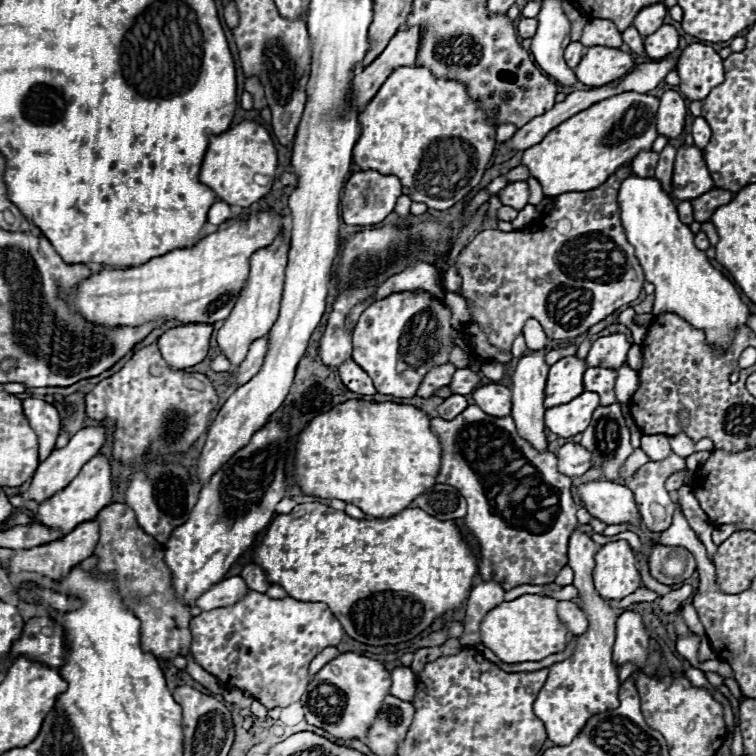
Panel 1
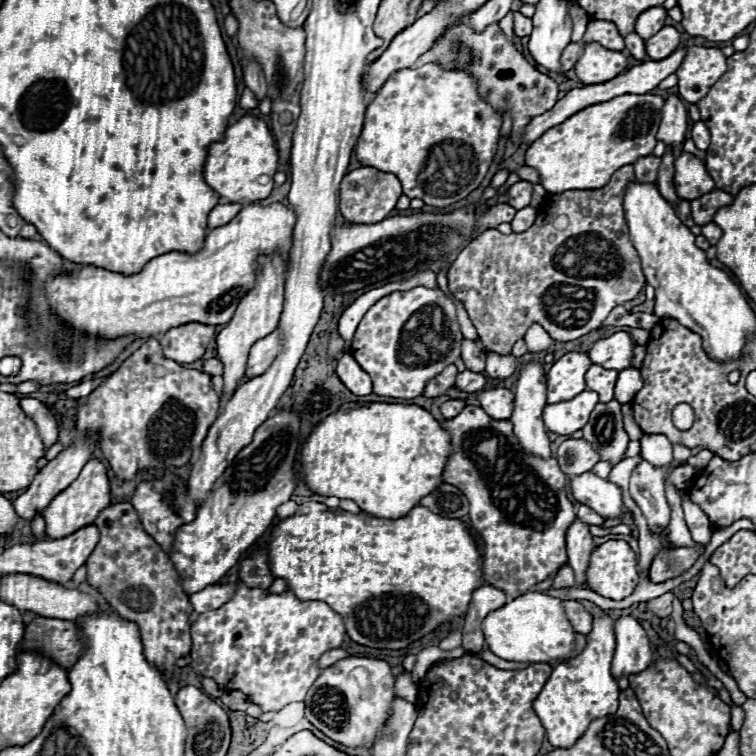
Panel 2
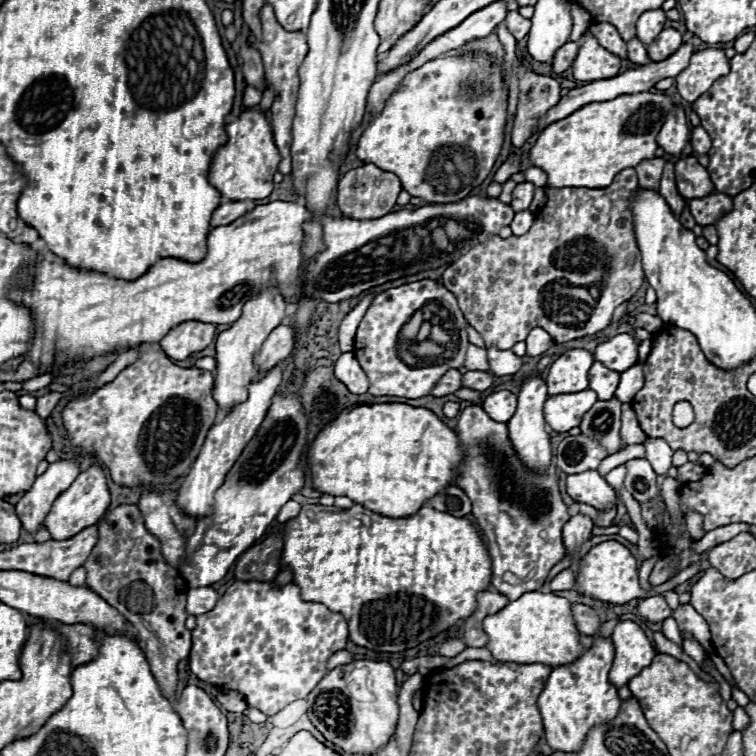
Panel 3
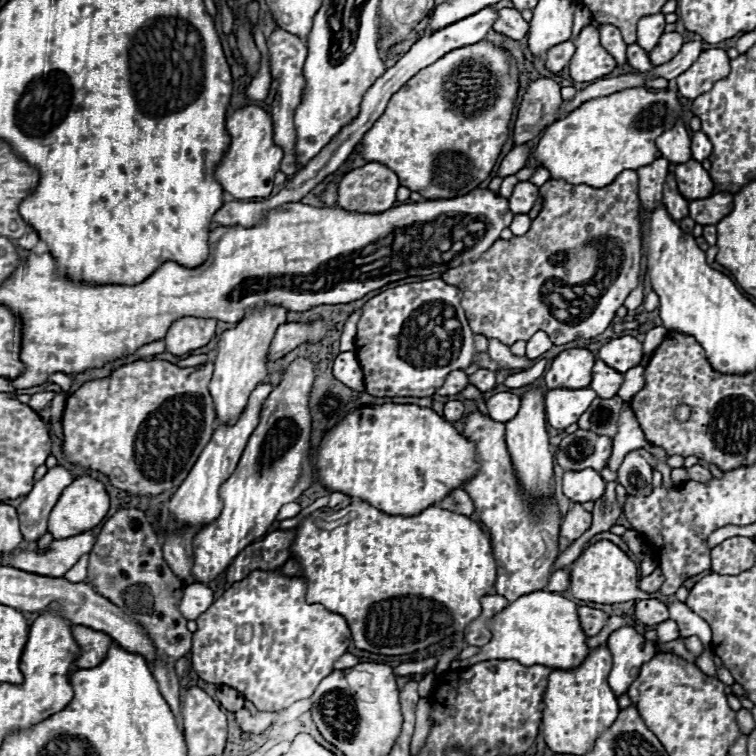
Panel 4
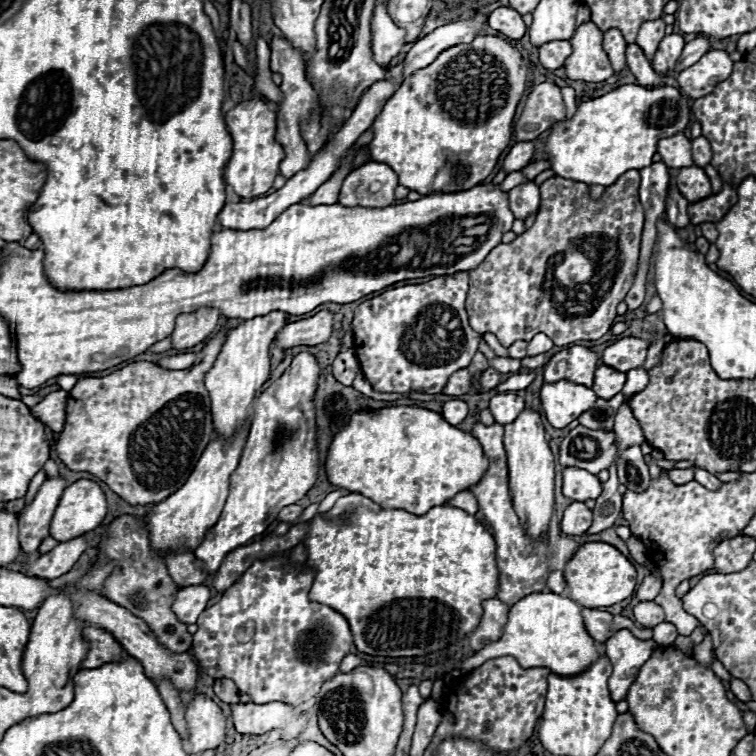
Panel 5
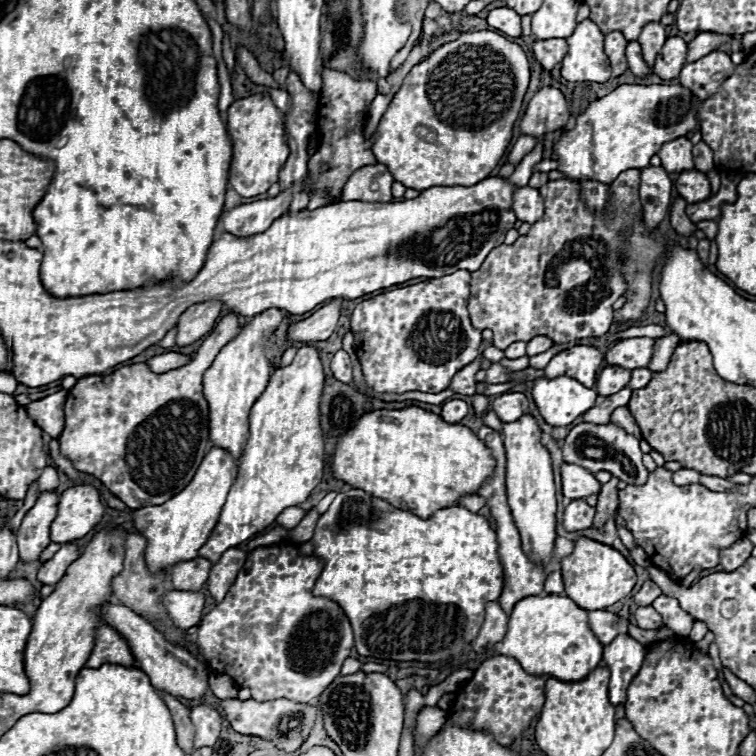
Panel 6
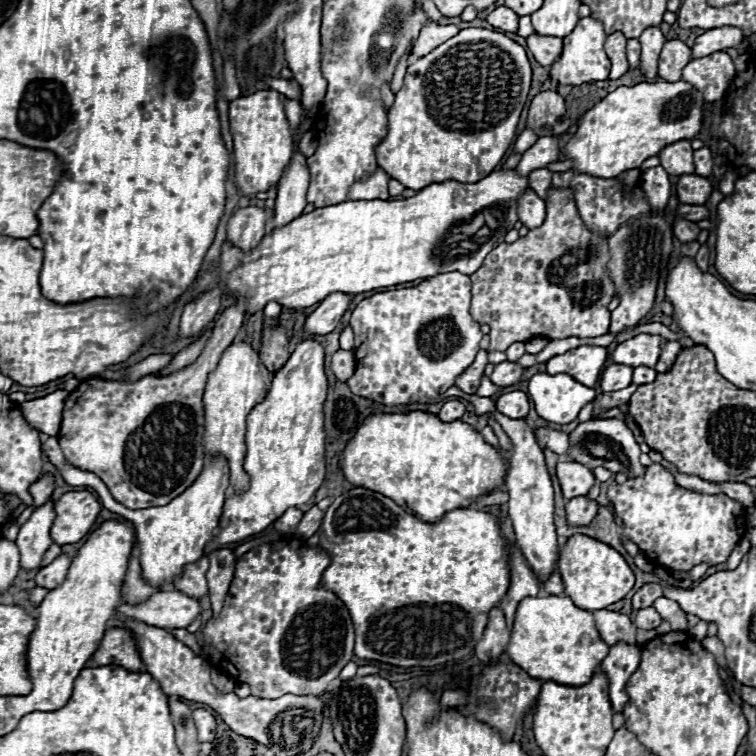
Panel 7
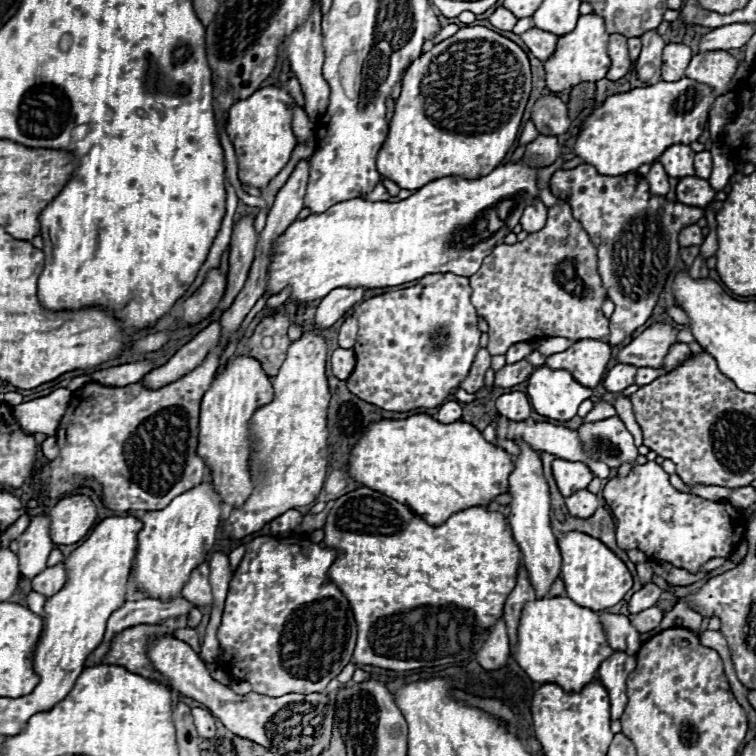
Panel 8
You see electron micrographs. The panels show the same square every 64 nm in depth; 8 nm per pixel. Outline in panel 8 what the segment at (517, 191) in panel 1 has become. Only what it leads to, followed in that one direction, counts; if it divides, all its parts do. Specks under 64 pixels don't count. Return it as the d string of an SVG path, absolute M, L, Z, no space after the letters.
M534 200L522 214L520 218L520 224L522 224L522 230L526 230L528 234L530 232L538 232L538 228L542 228L542 224L546 224L546 214L548 214L548 208L540 202L540 200Z

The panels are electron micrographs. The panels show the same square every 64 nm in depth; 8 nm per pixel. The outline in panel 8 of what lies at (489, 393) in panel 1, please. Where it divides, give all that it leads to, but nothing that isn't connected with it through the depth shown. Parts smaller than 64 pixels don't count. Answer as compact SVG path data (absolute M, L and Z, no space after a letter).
M510 392L502 394L496 400L496 410L500 416L506 416L508 420L526 420L530 416L530 402L524 392Z

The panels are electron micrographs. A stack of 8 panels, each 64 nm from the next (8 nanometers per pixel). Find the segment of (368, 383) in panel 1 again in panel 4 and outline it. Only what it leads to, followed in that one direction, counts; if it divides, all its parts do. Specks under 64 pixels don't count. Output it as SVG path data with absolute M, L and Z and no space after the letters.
M350 350L350 352L342 352L338 354L338 358L334 360L334 378L340 380L342 384L346 384L348 388L352 390L358 390L362 392L364 390L364 382L362 382L362 370L360 370L360 364L356 360L356 354Z

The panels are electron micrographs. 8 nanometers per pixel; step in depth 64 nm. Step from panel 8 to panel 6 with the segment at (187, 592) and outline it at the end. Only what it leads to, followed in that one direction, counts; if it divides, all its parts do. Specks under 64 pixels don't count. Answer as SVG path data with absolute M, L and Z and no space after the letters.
M194 558L194 560L180 562L170 568L172 584L176 590L190 590L190 592L204 590L210 568L212 566L206 558Z

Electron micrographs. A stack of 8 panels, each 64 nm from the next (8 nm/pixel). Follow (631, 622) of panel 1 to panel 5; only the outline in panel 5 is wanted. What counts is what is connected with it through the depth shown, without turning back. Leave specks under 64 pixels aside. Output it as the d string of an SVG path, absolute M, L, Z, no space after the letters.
M618 630L610 640L606 640L604 646L604 654L614 666L614 672L608 680L610 694L614 702L620 702L626 698L630 684L636 680L640 666L650 658L656 642L638 640L628 630Z

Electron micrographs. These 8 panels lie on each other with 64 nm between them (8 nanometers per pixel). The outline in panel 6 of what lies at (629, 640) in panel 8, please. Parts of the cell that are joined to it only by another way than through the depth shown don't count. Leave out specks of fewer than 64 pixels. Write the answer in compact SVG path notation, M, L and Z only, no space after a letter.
M590 610L588 620L602 644L610 644L620 634L628 634L628 622L618 614L606 610Z

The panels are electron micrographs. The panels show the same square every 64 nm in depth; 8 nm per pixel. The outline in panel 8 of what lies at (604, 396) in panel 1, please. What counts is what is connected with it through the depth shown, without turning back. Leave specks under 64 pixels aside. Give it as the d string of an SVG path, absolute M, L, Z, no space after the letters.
M616 364L616 366L612 366L606 372L606 376L604 376L604 388L608 392L622 392L630 384L634 384L634 376L636 376L636 366Z

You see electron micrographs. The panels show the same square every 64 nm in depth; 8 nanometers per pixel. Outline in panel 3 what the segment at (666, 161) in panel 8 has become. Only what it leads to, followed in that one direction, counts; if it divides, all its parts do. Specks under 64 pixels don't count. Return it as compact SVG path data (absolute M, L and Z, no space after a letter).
M674 106L672 114L668 116L666 124L662 126L660 134L656 136L656 142L660 148L664 148L664 152L668 156L674 156L674 158L682 158L682 150L686 148L690 136L688 136L688 124L686 124L686 116L684 116L684 110L680 106Z

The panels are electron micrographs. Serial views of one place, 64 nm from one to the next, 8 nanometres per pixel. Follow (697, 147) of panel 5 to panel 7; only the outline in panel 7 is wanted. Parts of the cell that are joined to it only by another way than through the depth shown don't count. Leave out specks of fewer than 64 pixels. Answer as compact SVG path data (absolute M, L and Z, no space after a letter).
M700 148L700 150L694 150L694 166L696 166L696 174L698 176L710 176L712 174L712 154L710 154L710 148Z

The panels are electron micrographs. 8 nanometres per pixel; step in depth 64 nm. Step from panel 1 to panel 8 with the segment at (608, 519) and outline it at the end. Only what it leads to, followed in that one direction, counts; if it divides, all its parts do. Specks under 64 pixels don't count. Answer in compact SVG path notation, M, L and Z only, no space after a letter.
M554 458L552 460L552 474L554 480L562 492L562 496L570 496L578 490L584 490L590 480L594 478L594 474L590 472L590 468L582 462L570 462L570 460L562 460L562 458Z

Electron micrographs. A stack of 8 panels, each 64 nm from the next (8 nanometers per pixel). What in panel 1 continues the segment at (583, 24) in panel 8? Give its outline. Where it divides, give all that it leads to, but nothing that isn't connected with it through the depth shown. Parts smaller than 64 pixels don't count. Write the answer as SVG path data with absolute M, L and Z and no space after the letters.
M590 46L576 66L576 76L586 86L604 86L624 78L634 68L630 52L606 46Z

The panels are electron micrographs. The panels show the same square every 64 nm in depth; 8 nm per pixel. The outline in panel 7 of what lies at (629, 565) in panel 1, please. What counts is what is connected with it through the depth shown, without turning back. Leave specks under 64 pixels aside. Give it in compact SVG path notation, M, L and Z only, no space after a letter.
M574 534L566 540L558 560L558 572L566 586L568 598L584 610L602 610L622 600L634 586L634 574L626 560L608 544L598 542L584 534Z

